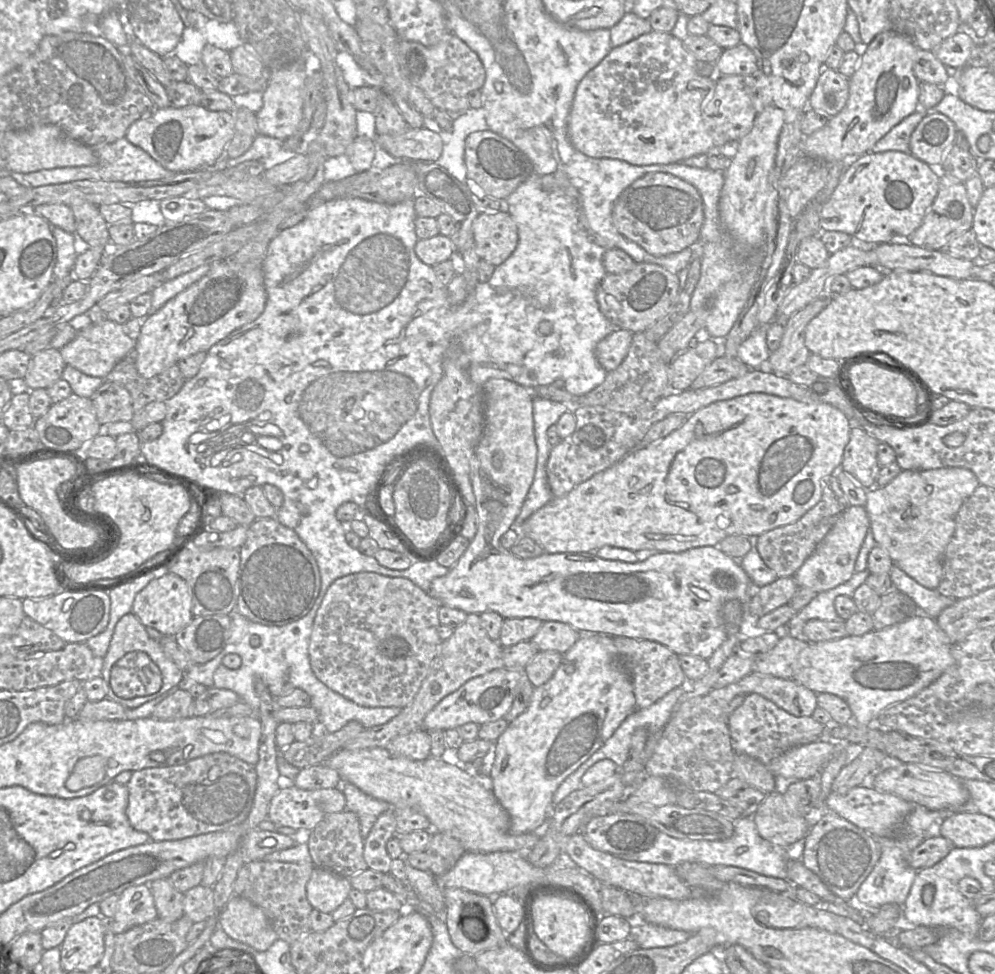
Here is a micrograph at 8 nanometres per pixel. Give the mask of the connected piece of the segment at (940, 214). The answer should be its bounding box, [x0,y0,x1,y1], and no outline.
[908,174,974,250]

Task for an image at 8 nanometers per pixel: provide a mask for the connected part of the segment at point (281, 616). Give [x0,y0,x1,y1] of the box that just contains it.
[235,517,321,626]

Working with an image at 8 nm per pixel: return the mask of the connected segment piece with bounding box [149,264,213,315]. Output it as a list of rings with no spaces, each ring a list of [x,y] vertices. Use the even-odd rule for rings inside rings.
[[[206,264],[185,274],[182,274],[172,280],[167,280],[156,287],[152,292],[152,303],[149,309],[149,315],[157,312],[170,299],[184,291],[190,285],[199,281],[212,268],[213,264]]]

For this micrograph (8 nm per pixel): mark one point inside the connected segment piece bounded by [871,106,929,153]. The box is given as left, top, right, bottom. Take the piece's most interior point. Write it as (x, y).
(898, 138)

